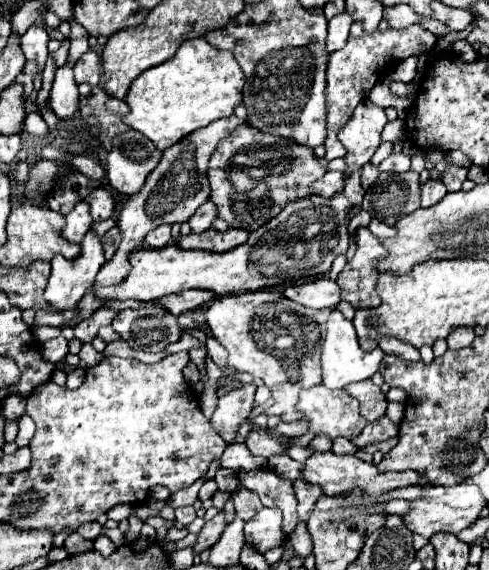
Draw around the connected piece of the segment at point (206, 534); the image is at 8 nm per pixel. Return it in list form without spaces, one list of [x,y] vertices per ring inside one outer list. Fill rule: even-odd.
[[[222,510],[212,520],[208,520],[204,524],[204,528],[198,534],[198,542],[194,544],[194,552],[200,554],[204,548],[210,548],[220,538],[220,534],[224,532],[224,528],[226,528],[226,514]]]

